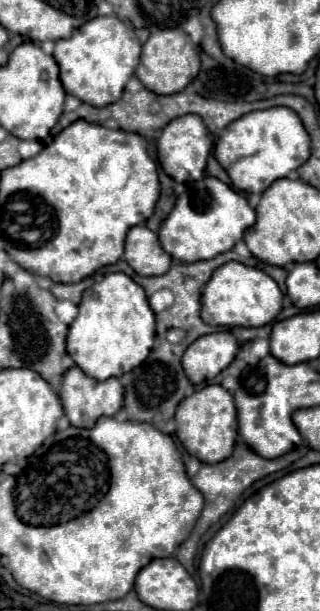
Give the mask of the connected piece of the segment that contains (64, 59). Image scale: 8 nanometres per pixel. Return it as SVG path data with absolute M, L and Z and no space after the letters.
M97 16L97 18L89 20L87 24L83 24L83 28L75 30L73 36L69 36L67 40L57 40L55 52L53 52L53 58L57 60L59 70L61 70L59 80L65 88L65 92L71 96L77 96L79 100L83 100L91 106L107 106L121 98L127 80L133 76L133 72L139 64L139 56L141 56L141 42L135 36L135 28L129 22L119 20L117 16Z

